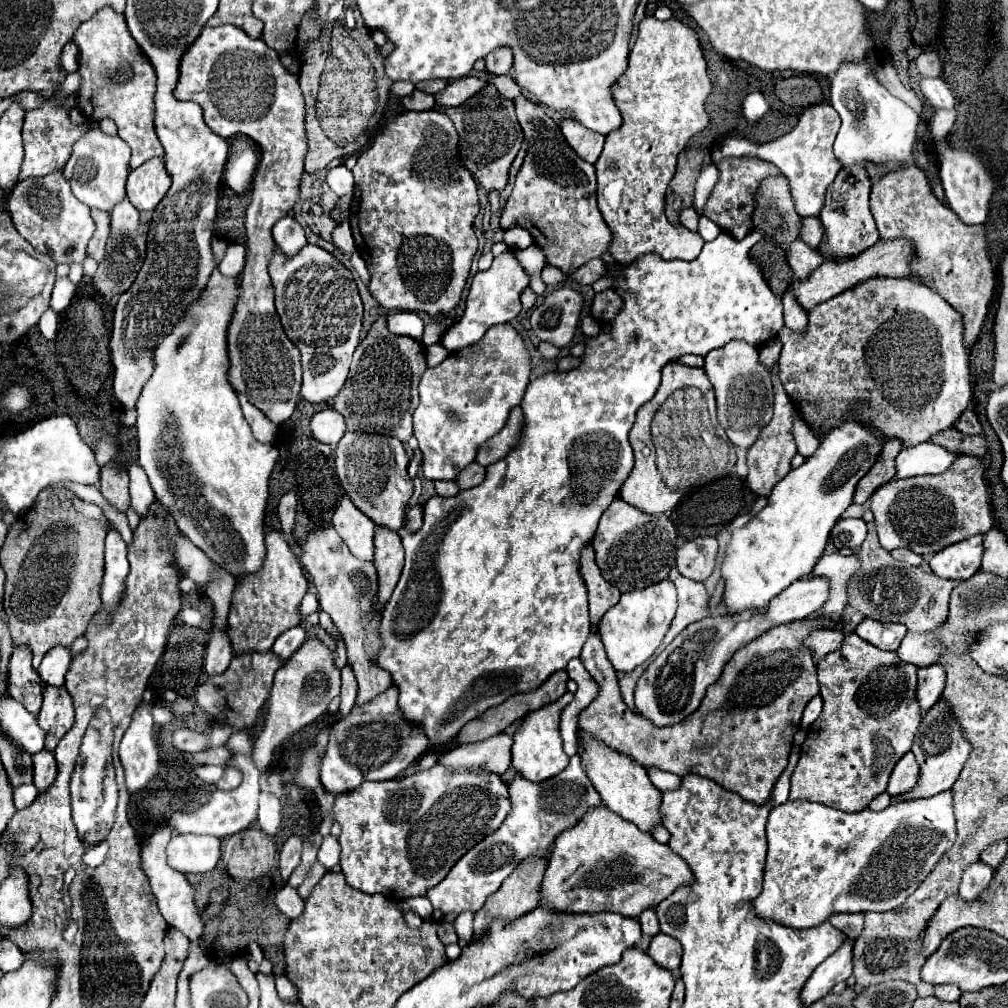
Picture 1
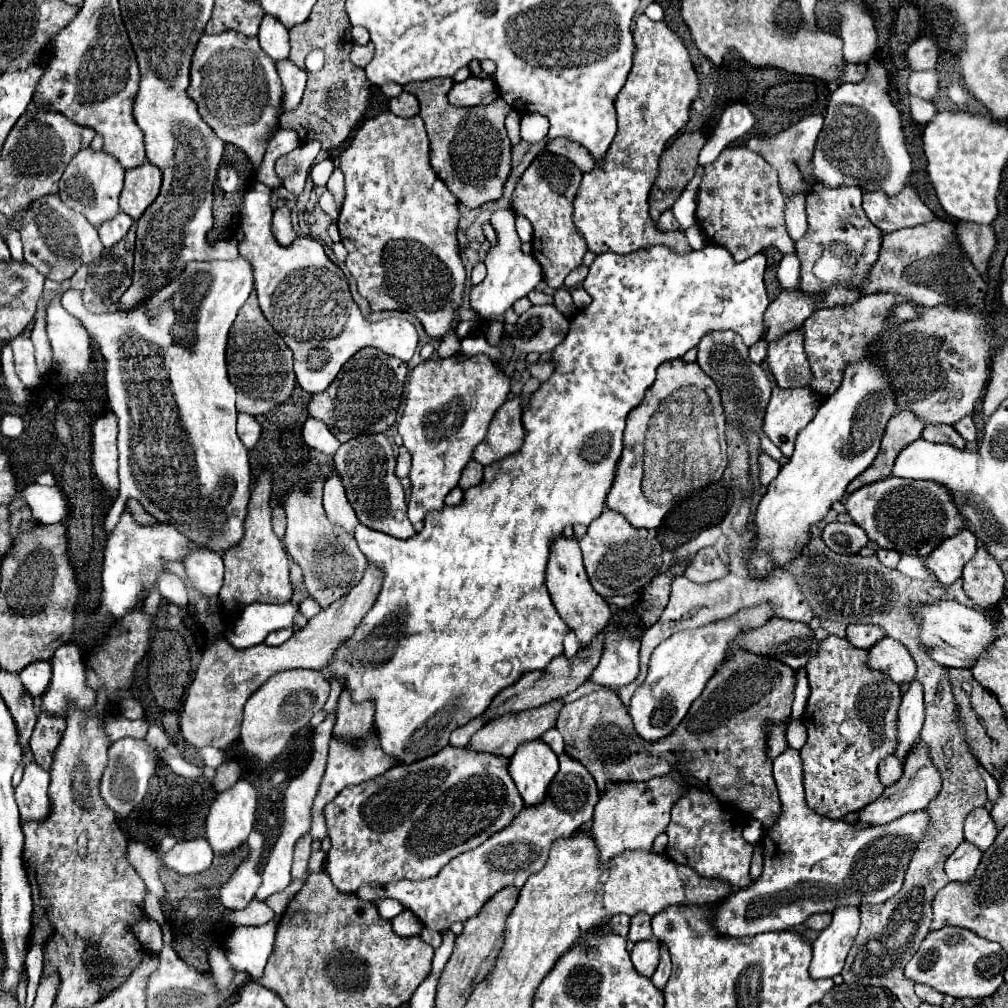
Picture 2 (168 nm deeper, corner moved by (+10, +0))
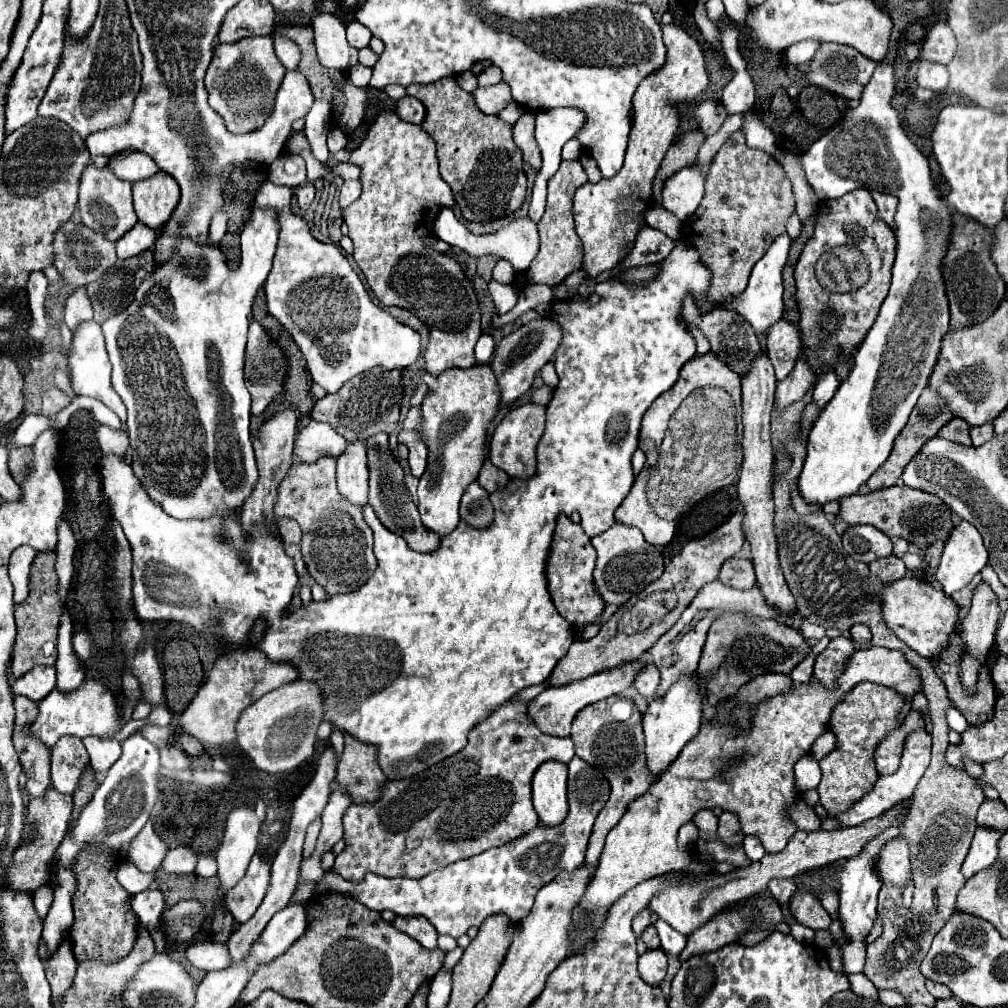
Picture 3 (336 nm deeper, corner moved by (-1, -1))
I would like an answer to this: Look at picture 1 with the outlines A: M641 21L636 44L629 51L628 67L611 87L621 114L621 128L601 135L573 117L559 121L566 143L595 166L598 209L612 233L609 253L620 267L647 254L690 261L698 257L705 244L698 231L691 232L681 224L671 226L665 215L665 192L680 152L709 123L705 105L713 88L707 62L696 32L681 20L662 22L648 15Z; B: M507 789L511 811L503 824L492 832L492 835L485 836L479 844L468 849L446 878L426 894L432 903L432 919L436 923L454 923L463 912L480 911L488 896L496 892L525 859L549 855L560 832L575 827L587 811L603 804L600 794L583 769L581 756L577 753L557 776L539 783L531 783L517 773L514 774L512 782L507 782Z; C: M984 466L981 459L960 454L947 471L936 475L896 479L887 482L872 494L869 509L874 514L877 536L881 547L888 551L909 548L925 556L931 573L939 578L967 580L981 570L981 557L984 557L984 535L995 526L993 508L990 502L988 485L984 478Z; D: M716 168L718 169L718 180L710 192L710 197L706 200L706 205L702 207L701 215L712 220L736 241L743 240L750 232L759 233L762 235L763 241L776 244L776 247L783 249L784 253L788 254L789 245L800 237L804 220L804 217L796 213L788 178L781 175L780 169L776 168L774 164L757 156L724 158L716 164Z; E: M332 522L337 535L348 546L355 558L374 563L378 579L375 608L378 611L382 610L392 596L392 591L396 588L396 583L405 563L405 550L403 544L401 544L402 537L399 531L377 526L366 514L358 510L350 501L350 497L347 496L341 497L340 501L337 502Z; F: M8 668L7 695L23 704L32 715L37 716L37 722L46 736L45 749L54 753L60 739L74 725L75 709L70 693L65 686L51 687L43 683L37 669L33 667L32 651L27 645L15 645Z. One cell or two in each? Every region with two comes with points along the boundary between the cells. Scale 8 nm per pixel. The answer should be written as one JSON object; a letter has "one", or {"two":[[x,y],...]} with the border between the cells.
{"A":{"two":[[605,135],[601,151],[593,165]]},"B":"one","C":{"two":[[983,536],[977,533],[956,541],[940,549],[927,559]]},"D":{"two":[[780,175],[768,175],[754,192],[754,211],[750,216],[750,231]]},"E":{"two":[[376,524],[372,539],[374,547],[373,561]]},"F":{"two":[[44,684],[41,691],[41,705],[37,715]]}}

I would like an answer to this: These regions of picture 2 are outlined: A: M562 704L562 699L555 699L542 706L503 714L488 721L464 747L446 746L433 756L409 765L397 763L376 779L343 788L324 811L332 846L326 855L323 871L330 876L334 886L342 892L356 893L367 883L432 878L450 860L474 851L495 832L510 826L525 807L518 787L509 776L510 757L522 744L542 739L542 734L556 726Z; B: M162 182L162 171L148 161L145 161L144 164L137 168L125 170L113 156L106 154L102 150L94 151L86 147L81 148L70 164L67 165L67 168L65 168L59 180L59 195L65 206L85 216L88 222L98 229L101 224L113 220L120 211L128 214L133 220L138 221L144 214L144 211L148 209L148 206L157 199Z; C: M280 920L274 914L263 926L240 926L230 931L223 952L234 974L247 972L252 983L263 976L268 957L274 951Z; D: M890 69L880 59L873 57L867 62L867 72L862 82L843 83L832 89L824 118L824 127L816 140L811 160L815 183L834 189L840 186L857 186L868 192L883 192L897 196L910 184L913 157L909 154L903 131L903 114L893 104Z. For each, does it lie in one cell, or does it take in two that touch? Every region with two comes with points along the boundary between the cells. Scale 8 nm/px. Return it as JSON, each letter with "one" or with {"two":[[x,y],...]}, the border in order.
{"A":{"two":[[467,745],[475,750],[489,751],[509,758]]},"B":{"two":[[125,170],[122,188],[118,197],[118,208],[120,210]]},"C":"one","D":"one"}

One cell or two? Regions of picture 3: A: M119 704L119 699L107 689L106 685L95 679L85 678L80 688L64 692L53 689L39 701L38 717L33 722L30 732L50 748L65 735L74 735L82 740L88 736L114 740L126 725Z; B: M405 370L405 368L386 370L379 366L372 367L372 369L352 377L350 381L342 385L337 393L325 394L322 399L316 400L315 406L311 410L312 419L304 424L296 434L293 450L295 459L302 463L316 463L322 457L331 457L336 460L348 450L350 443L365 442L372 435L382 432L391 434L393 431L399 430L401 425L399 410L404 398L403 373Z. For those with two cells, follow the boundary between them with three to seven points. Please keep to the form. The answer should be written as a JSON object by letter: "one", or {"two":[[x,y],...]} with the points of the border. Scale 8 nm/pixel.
{"A":"one","B":{"two":[[312,418],[330,424],[350,442]]}}

